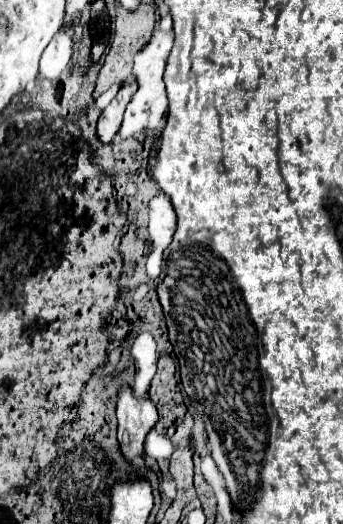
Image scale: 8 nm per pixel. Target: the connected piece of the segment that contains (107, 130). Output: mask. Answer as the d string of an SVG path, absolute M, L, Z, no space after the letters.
M132 82L132 84L128 84L128 86L122 86L122 88L118 90L118 94L114 96L114 100L112 100L112 102L106 106L106 110L100 114L96 134L98 134L98 140L100 140L102 144L110 144L112 138L116 136L116 132L118 132L118 128L120 128L120 122L122 122L124 108L126 108L126 104L130 102L130 98L132 98L132 94L136 92L136 88L138 88L136 82Z

